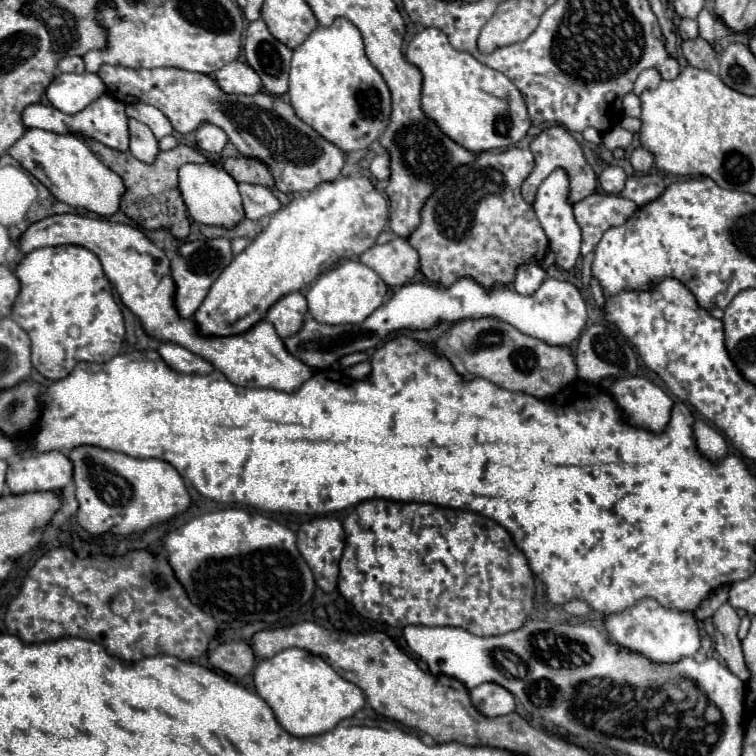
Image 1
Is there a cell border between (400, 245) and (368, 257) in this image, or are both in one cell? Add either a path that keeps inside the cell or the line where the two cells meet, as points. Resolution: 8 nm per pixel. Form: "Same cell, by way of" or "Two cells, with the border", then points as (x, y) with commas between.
Same cell, by way of (399, 258)

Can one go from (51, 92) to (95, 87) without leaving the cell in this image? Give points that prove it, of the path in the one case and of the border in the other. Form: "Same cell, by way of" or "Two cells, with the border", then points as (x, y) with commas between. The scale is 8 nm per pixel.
Same cell, by way of (73, 93)

